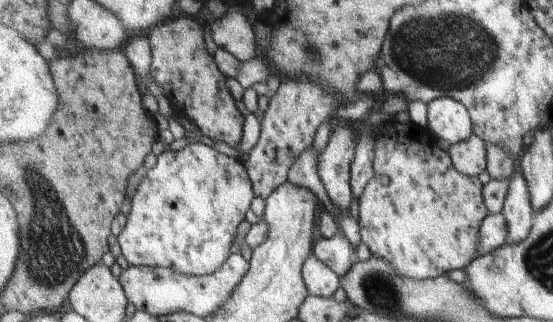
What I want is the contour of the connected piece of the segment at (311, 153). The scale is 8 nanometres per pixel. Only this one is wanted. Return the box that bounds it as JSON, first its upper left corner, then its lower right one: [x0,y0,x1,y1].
[289,148,329,203]

